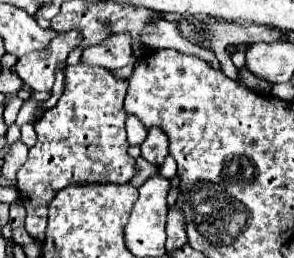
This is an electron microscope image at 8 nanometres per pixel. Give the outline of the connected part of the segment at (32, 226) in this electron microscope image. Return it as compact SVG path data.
M68 65L66 67L66 87L64 95L52 107L42 115L40 121L36 121L36 133L38 141L28 151L26 163L16 173L16 187L20 189L20 201L26 207L26 231L36 241L44 241L46 237L46 215L48 205L56 197L60 189L66 185L84 185L84 183L128 183L136 175L134 159L128 155L128 141L126 141L126 111L124 111L124 97L126 97L128 83L116 79L108 69L104 67L92 67L92 65Z

